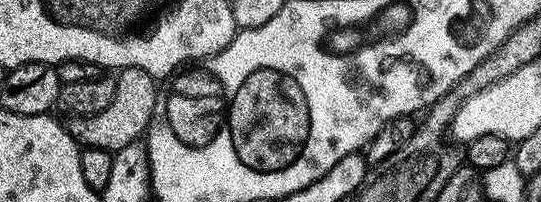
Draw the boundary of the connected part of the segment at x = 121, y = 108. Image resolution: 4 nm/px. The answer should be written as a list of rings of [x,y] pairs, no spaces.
[[[122,68],[115,79],[113,101],[109,101],[108,108],[84,119],[75,117],[70,120],[69,130],[76,143],[83,147],[96,147],[114,153],[125,149],[125,145],[140,142],[157,115],[155,83],[156,76],[145,73],[145,69]]]

